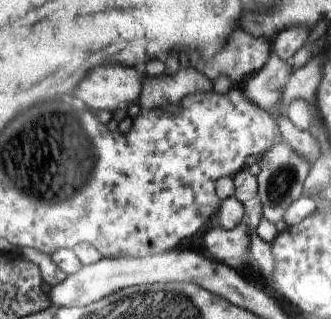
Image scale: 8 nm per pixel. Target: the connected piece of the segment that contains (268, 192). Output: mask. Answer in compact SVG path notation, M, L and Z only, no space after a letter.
M284 139L274 143L274 147L270 147L264 155L257 157L257 161L261 169L256 176L257 201L262 205L261 217L275 224L283 219L288 206L303 194L304 181L311 167Z

